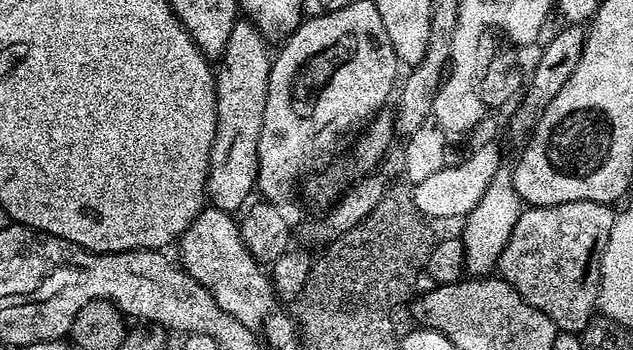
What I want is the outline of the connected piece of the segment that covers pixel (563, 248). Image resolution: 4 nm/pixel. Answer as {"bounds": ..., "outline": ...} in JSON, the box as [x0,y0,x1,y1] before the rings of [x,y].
{"bounds":[498,201,616,331],"outline":[[[571,201],[557,205],[533,205],[525,208],[514,223],[514,231],[506,243],[498,262],[498,273],[504,282],[530,303],[542,315],[546,315],[557,330],[580,331],[588,316],[598,309],[600,299],[600,254],[608,241],[616,222],[616,213],[611,204],[602,201]]]}

